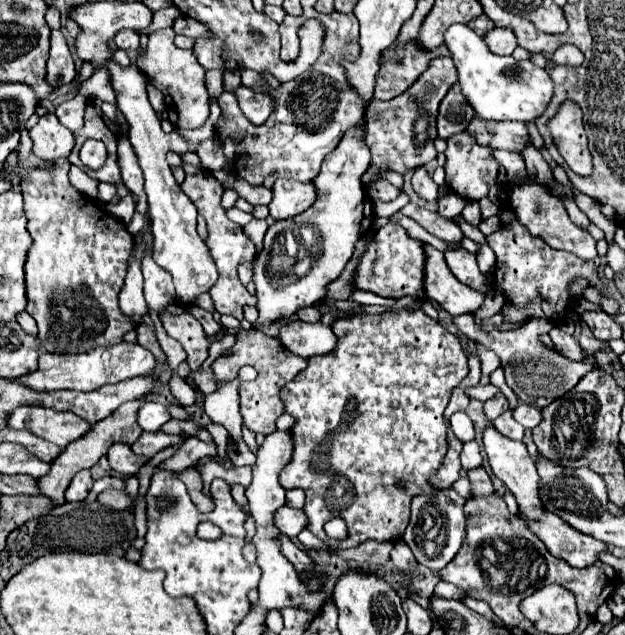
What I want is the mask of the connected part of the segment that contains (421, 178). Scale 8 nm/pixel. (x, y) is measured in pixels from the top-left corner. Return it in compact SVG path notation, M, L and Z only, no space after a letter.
M419 166L413 174L413 190L427 202L435 202L439 196L439 186L433 182L433 178L427 174L423 166Z

